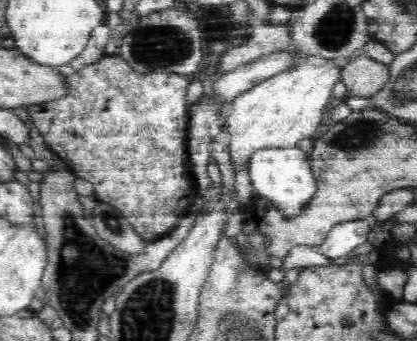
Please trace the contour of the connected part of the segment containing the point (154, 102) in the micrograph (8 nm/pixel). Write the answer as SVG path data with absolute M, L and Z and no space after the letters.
M113 54L104 56L95 64L84 66L81 70L70 74L67 77L67 83L71 85L71 92L67 96L54 101L27 105L27 114L31 117L31 122L33 122L35 130L39 132L47 148L53 150L59 158L69 163L69 168L73 170L73 174L76 177L90 182L94 186L95 197L99 201L117 208L121 212L121 215L133 226L133 229L138 233L142 241L148 243L159 241L161 234L169 232L171 228L177 228L183 219L183 212L185 212L185 208L189 204L189 194L198 194L194 183L196 179L193 178L193 186L191 186L187 182L187 176L185 176L185 164L187 164L187 154L185 152L187 152L188 145L187 131L190 122L190 109L186 106L184 95L185 88L189 86L188 77L188 75L167 73L139 74L119 54Z

